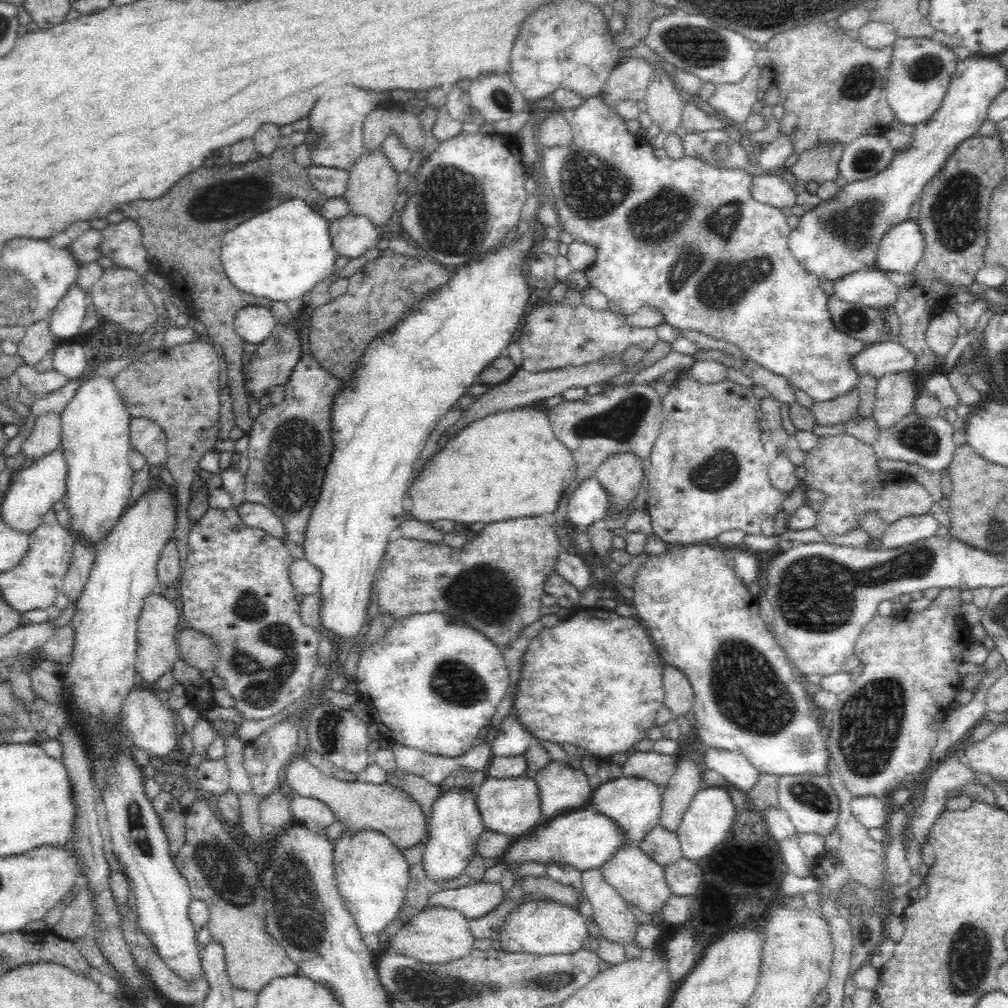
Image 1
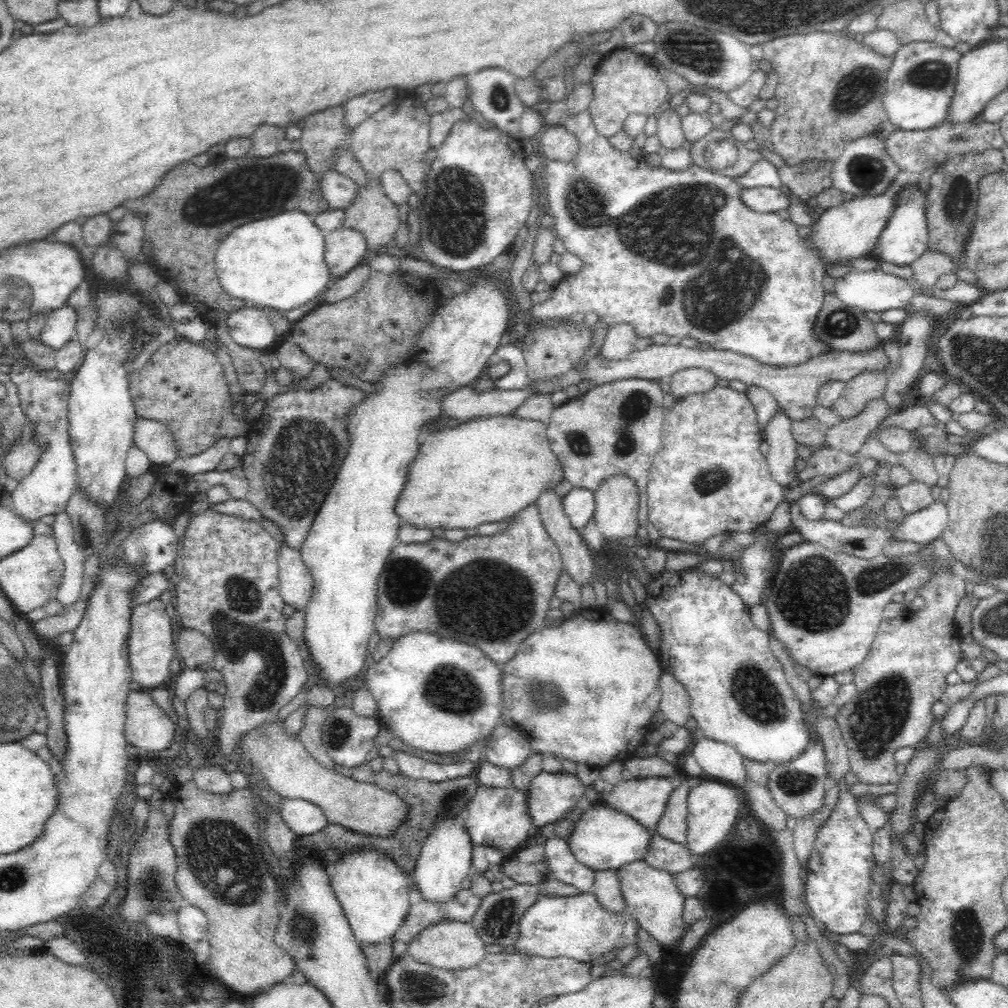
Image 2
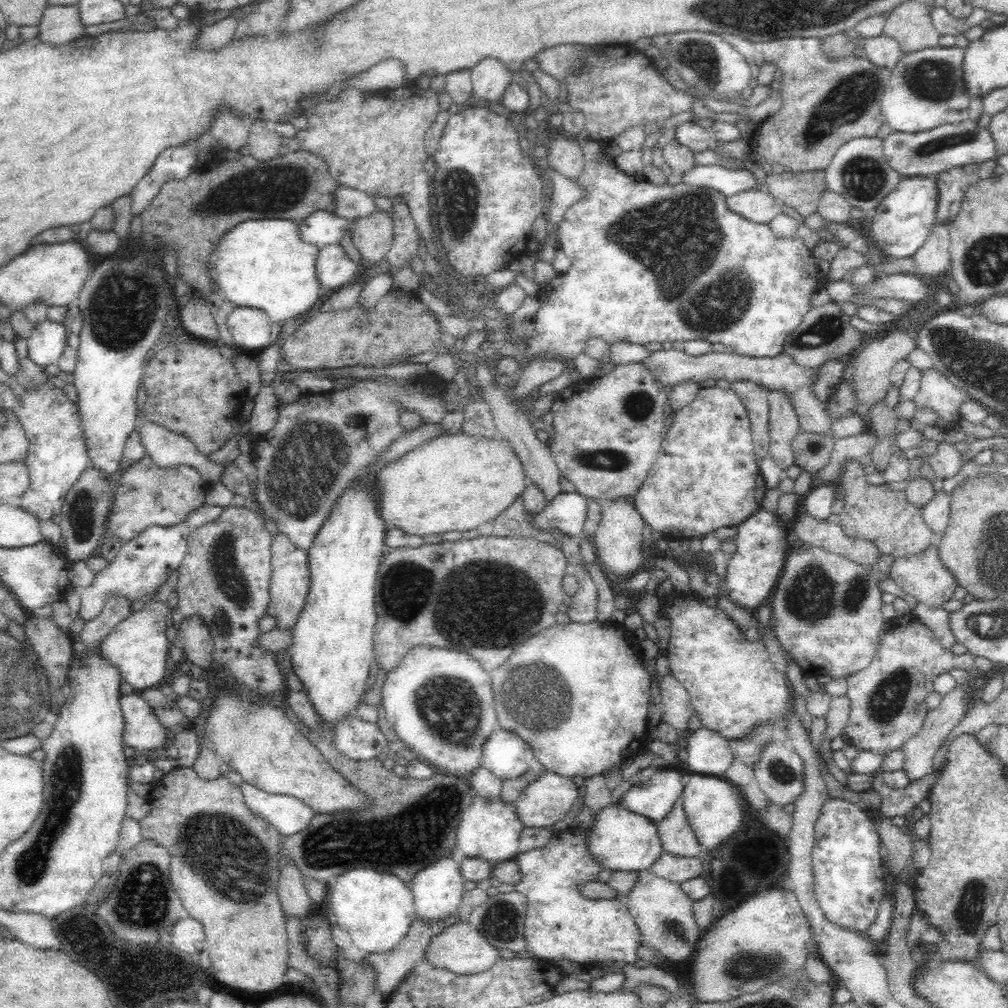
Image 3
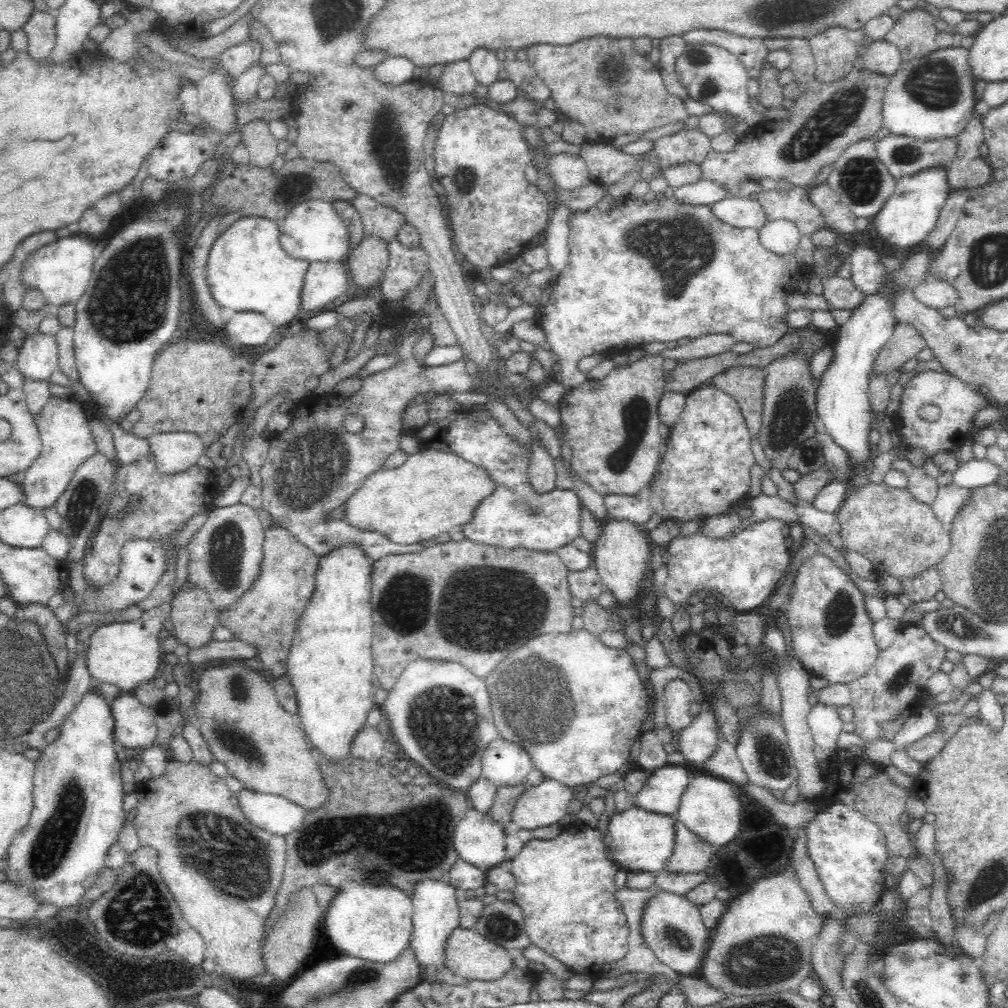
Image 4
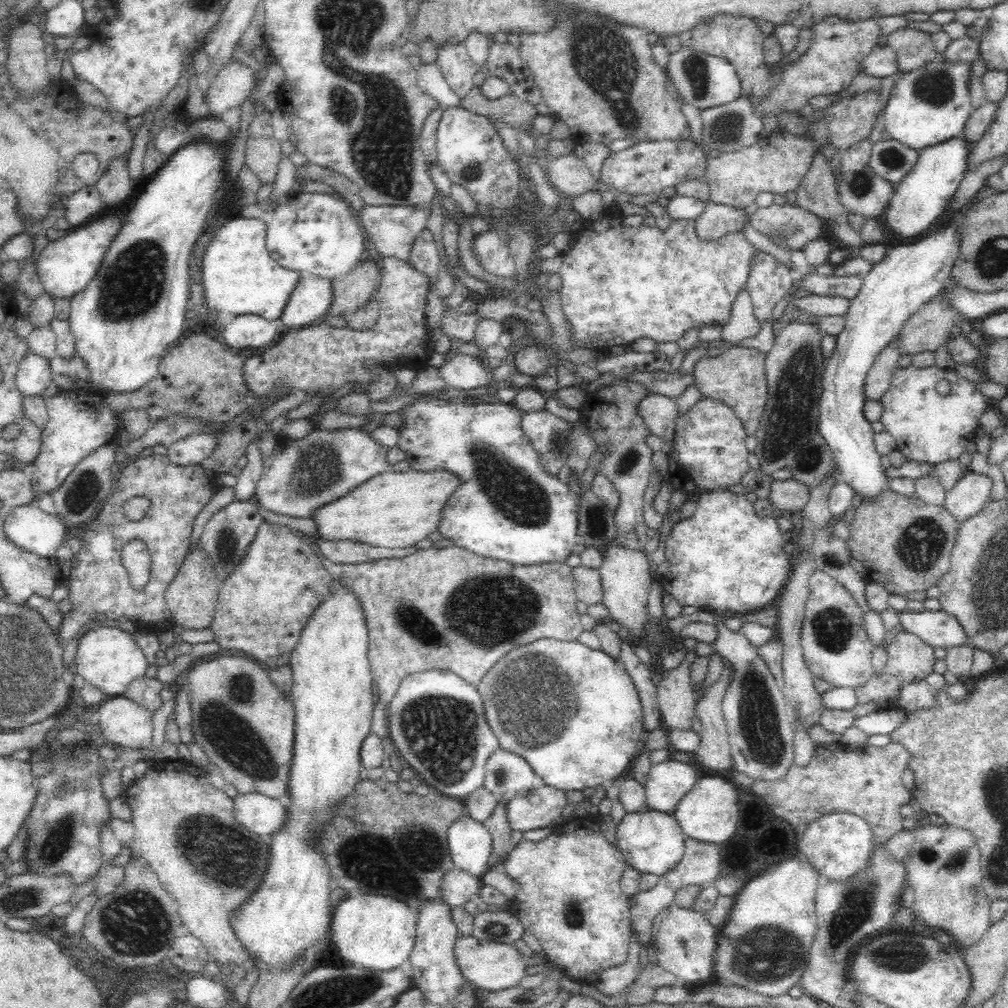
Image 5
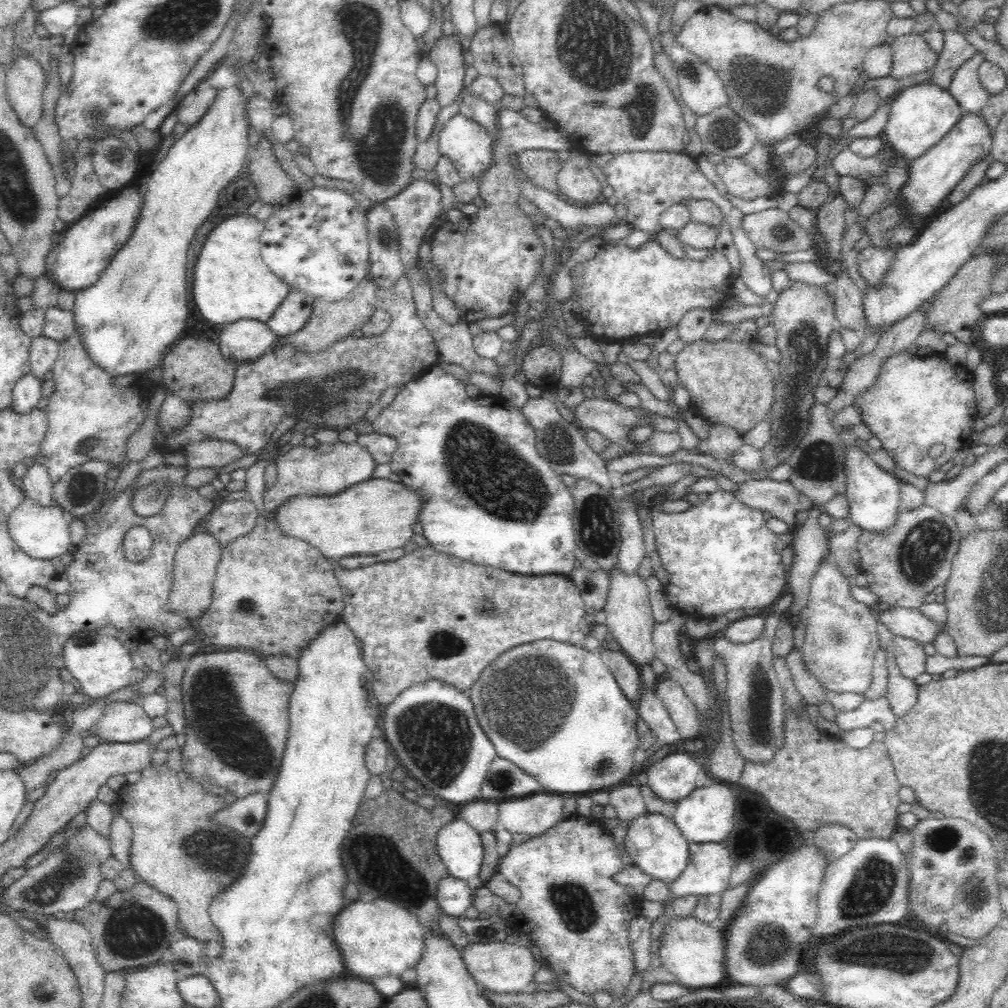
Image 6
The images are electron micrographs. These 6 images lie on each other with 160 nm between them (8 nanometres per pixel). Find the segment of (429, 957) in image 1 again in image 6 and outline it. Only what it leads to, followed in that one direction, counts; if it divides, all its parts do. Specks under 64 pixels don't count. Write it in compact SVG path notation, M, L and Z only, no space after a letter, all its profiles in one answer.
M502 941L469 944L462 950L461 957L468 972L483 990L488 989L498 994L531 992L538 961L532 956L531 950L521 944L508 944Z

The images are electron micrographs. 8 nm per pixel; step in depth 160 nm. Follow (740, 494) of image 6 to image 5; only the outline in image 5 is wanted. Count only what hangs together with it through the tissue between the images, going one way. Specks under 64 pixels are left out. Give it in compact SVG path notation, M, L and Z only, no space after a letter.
M772 480L766 499L780 514L790 514L802 510L809 500L810 487L796 480Z

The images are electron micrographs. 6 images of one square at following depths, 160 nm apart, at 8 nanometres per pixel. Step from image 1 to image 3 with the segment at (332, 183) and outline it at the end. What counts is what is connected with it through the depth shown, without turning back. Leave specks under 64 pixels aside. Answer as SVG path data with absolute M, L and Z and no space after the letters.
M339 186L334 210L338 216L352 222L354 219L369 217L376 211L378 210L374 198L348 186Z

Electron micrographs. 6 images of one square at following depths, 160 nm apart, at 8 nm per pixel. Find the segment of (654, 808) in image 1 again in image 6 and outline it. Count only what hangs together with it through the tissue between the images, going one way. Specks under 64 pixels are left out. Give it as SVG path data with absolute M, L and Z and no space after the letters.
M688 752L668 754L644 768L649 787L667 802L686 798L696 788L696 776L700 772L699 756Z

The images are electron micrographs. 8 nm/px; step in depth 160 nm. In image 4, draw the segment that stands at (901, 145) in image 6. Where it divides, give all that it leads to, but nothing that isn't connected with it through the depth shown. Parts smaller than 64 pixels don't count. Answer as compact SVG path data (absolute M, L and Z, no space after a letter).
M953 47L902 63L890 77L883 98L883 127L898 136L916 140L956 137L974 114L976 78L970 68L969 50Z

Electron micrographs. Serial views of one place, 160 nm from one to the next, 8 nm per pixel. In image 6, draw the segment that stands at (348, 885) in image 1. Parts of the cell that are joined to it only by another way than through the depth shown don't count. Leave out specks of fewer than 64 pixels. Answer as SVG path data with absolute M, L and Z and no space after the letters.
M387 899L347 904L331 919L329 930L342 951L345 968L365 980L388 975L400 977L407 969L416 966L426 948L426 928L417 916Z

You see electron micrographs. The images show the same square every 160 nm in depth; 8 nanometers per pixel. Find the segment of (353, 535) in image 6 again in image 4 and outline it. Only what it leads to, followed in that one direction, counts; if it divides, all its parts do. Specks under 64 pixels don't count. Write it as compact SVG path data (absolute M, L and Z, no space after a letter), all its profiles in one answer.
M420 449L418 453L410 454L406 463L399 468L384 467L366 478L360 488L342 504L343 519L356 530L380 534L396 544L422 544L442 533L452 532L471 520L474 506L478 506L478 502L494 490L494 481L486 474L486 470L464 462L456 454Z

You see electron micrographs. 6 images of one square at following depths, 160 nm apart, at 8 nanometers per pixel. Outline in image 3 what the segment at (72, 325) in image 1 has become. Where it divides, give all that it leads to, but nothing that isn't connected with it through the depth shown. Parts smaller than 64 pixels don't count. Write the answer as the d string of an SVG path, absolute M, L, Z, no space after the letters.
M46 319L35 325L32 334L27 338L28 358L42 370L57 362L66 346L69 331L63 323Z

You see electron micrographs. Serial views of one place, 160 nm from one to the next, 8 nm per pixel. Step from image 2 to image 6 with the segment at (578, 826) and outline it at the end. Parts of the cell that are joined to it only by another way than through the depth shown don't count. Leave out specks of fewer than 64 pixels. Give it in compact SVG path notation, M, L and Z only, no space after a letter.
M645 813L631 820L625 836L625 850L633 864L652 879L673 883L689 865L689 842L667 813Z

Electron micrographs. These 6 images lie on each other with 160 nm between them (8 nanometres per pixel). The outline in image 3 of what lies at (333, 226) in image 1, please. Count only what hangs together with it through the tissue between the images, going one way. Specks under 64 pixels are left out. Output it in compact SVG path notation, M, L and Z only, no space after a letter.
M340 243L324 245L319 249L314 273L323 299L341 286L352 282L358 274L358 265L344 252Z

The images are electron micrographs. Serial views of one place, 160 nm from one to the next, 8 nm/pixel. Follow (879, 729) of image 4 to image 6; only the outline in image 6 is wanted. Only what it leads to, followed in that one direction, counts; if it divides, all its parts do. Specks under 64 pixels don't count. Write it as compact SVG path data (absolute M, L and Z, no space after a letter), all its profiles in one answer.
M893 636L891 649L897 668L904 678L916 681L925 672L927 656L919 642L903 636Z

